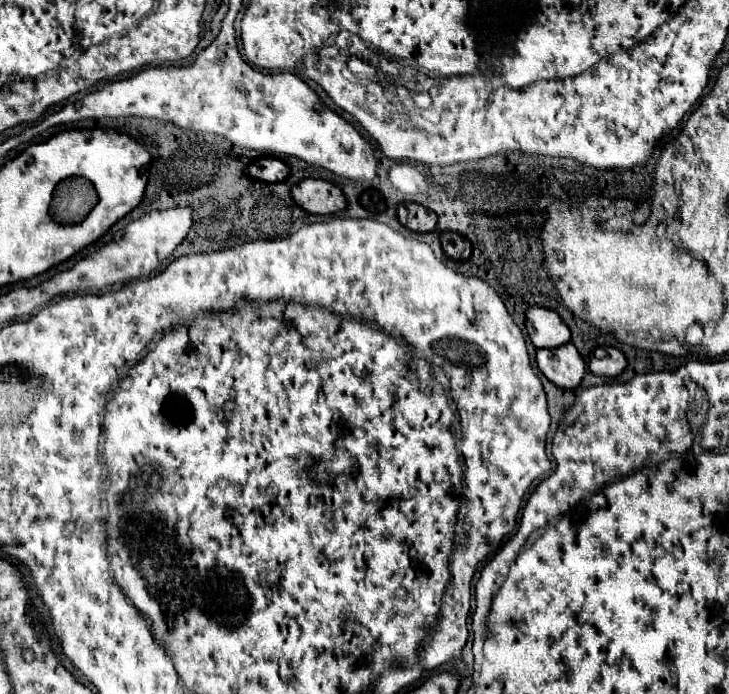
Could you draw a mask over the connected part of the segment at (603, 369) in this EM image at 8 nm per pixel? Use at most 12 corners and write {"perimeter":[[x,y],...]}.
{"perimeter":[[618,348],[604,358],[590,358],[588,370],[596,376],[618,376],[626,358]]}

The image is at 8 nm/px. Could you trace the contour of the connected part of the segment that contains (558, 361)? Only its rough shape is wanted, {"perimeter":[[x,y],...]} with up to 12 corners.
{"perimeter":[[572,342],[536,350],[536,364],[550,382],[576,388],[586,364]]}

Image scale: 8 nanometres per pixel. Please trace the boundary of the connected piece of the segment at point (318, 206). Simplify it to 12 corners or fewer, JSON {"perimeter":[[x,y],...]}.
{"perimeter":[[306,178],[290,190],[294,202],[312,214],[346,208],[338,186]]}

